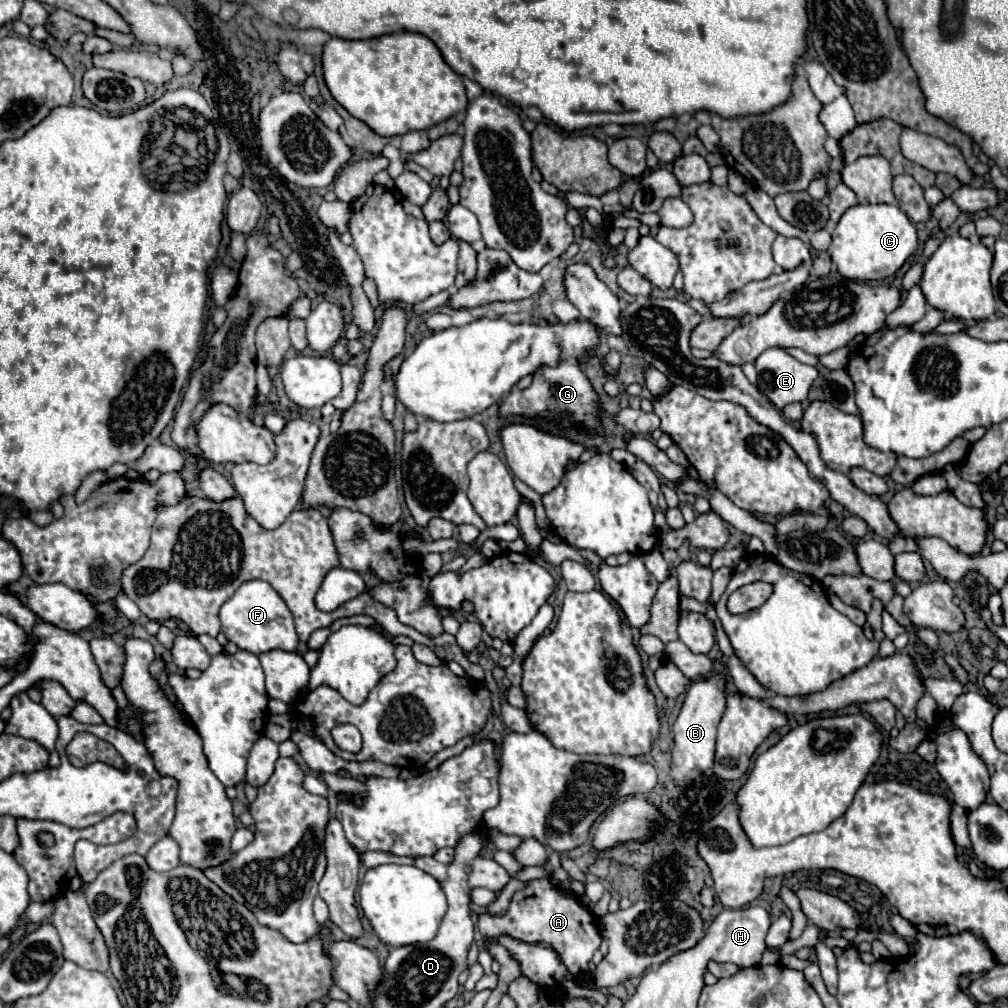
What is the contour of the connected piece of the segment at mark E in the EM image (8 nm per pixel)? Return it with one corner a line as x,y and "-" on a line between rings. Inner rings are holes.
768,348
766,352
762,352
756,358
754,366
756,366
756,372
758,372
758,388
764,392
764,396
768,396
768,400
778,410
782,410
786,404
792,404
792,402
806,402
808,390
818,376
818,370
814,366
800,364
790,354
786,354
782,348

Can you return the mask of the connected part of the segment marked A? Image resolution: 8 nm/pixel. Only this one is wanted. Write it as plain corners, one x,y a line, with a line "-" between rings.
550,878
544,880
530,880
524,890
516,892
506,916
492,918
492,916
478,916
478,930
488,936
496,938
500,934
508,934
516,940
524,942
538,942
544,940
550,946
554,946
568,968
570,974
582,974
588,972
588,962
592,960
592,954
600,946
600,934
596,926
596,918
580,906
576,896
564,896
552,886

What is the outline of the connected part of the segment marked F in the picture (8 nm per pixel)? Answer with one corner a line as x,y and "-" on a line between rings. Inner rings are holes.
250,580
244,582
234,596
222,604
220,608
222,632
230,642
238,648
248,650
252,654
262,654
274,648
294,652
298,648
298,634
294,630
294,618
280,598
280,594
264,580

